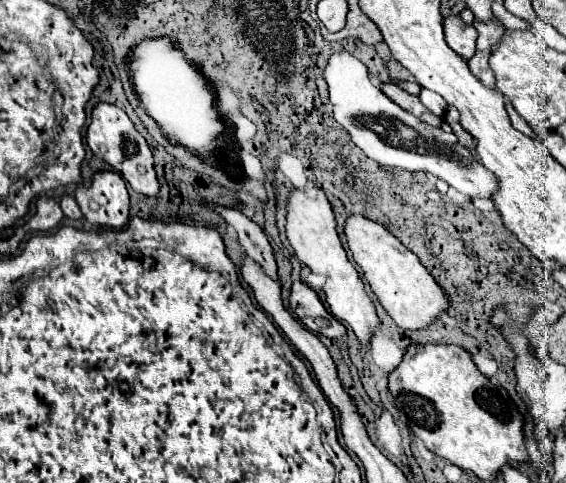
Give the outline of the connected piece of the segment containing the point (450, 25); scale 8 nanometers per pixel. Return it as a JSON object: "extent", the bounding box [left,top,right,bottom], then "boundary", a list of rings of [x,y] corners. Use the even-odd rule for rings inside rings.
{"extent":[444,17,476,59],"boundary":[[[446,17],[444,19],[444,33],[446,43],[452,51],[456,51],[462,59],[472,59],[476,49],[476,29],[472,25],[462,23],[460,17]]]}

